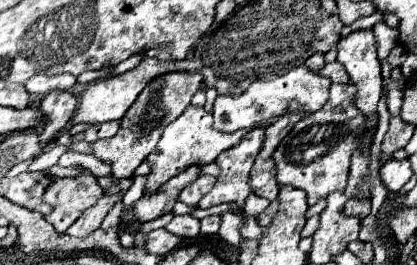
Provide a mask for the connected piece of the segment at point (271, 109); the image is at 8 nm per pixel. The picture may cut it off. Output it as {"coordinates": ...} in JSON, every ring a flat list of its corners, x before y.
{"coordinates":[[296,67,288,71,286,75,280,75,272,81,254,81,244,95,240,97,216,97,214,103,214,129,224,133,236,133,240,129,254,129,262,127,270,119,278,119,288,111,292,101,298,101,302,107,302,115,312,115,322,109,324,101,328,101,328,89,330,89,328,77,312,73,308,67]]}

